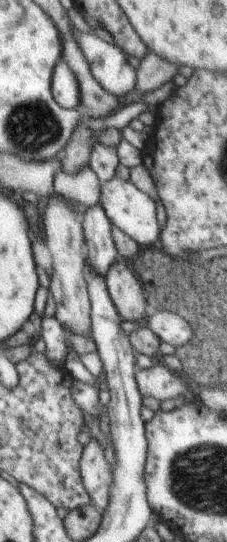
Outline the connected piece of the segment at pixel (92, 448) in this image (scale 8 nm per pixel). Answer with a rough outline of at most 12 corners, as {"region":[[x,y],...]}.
{"region":[[95,438],[84,444],[80,476],[91,504],[105,509],[111,464]]}

